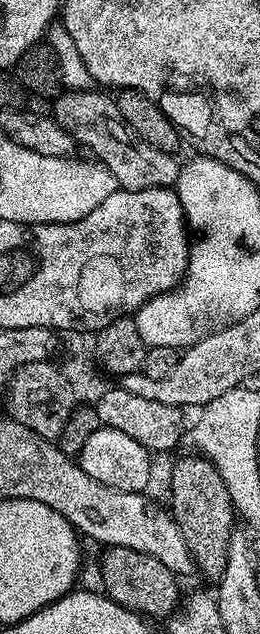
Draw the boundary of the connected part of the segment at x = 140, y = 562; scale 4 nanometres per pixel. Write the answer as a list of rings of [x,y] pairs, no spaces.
[[[107,547],[100,559],[100,571],[106,587],[105,595],[128,610],[138,612],[147,618],[154,616],[169,617],[179,607],[179,577],[174,575],[160,558],[152,558],[152,554],[140,554],[140,550]]]

